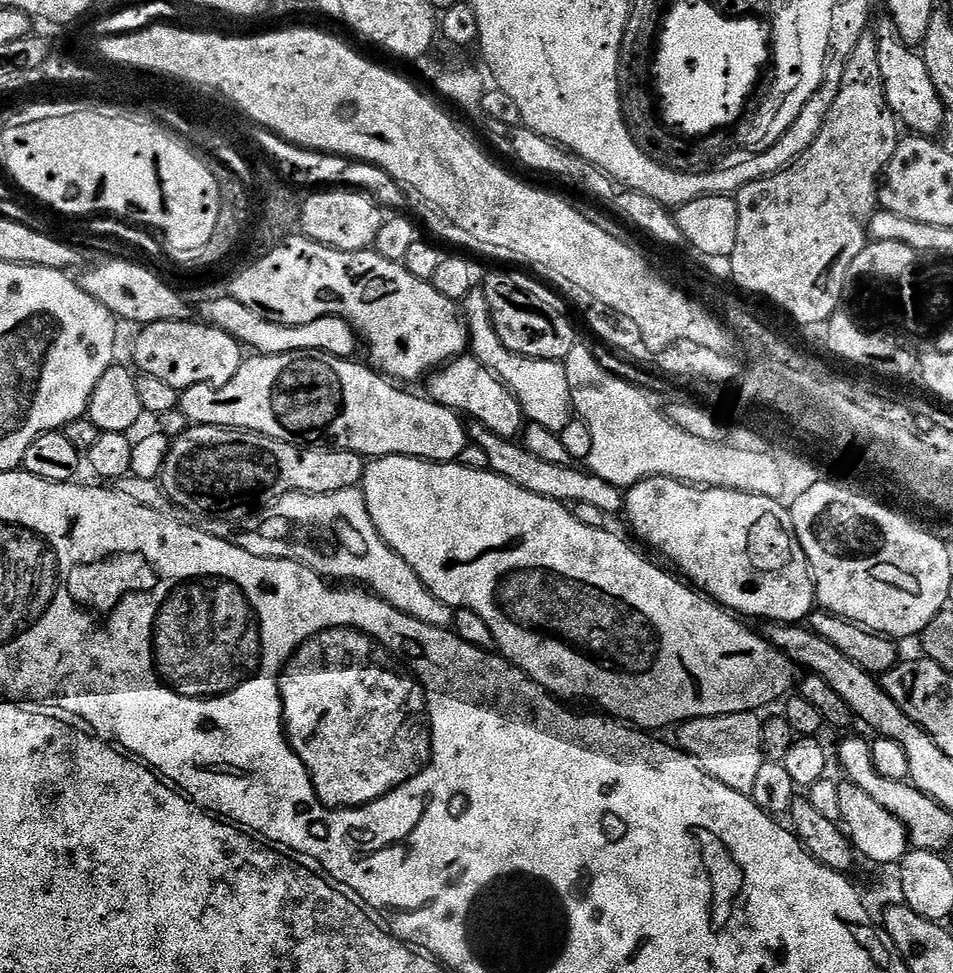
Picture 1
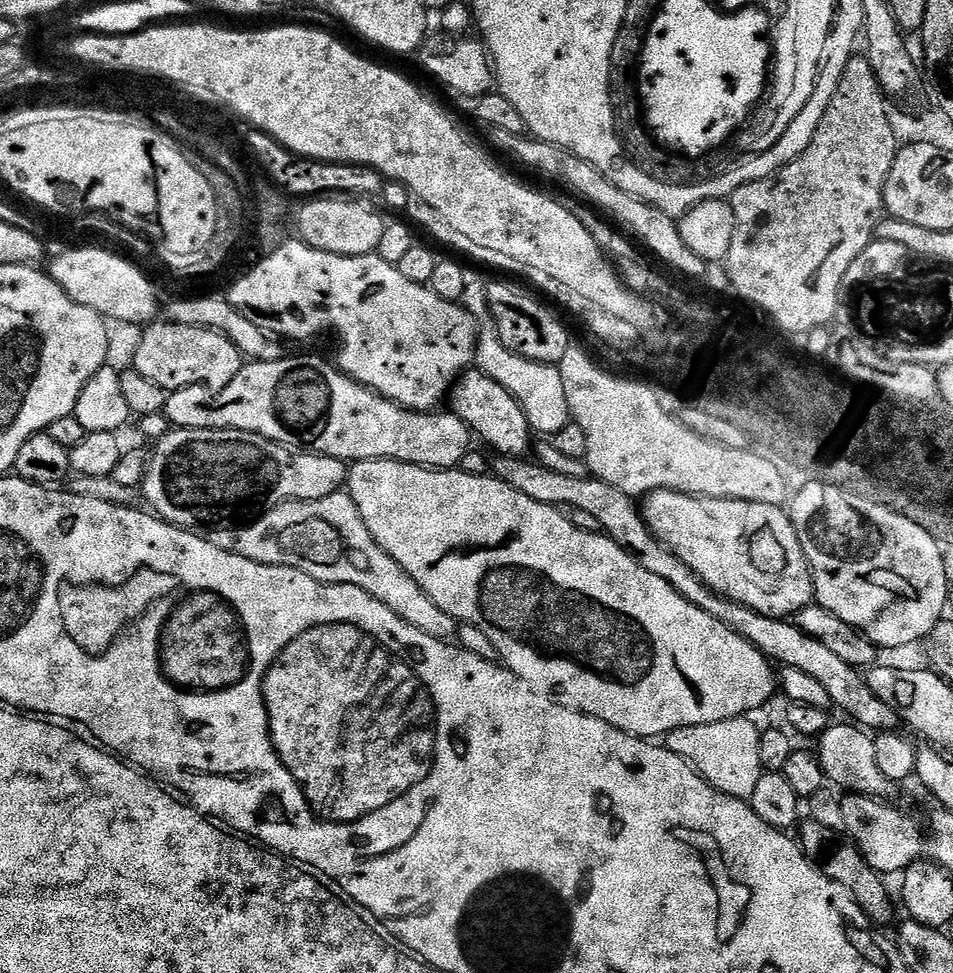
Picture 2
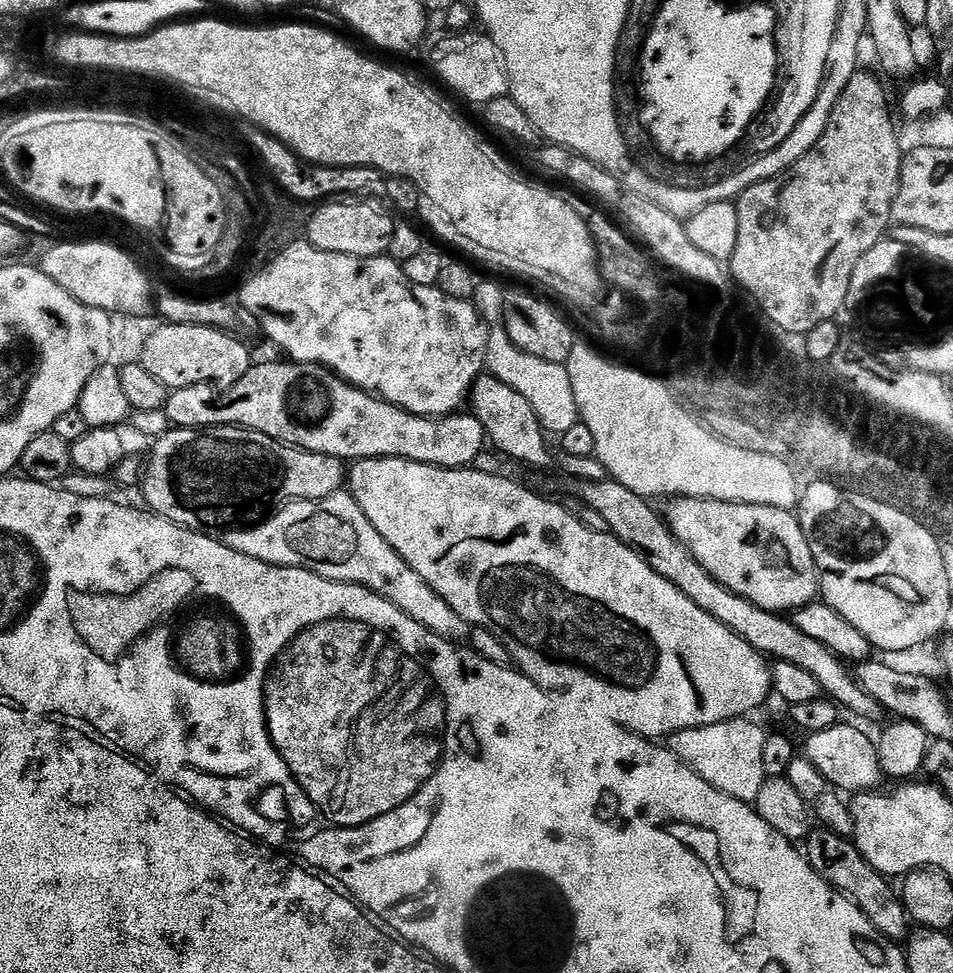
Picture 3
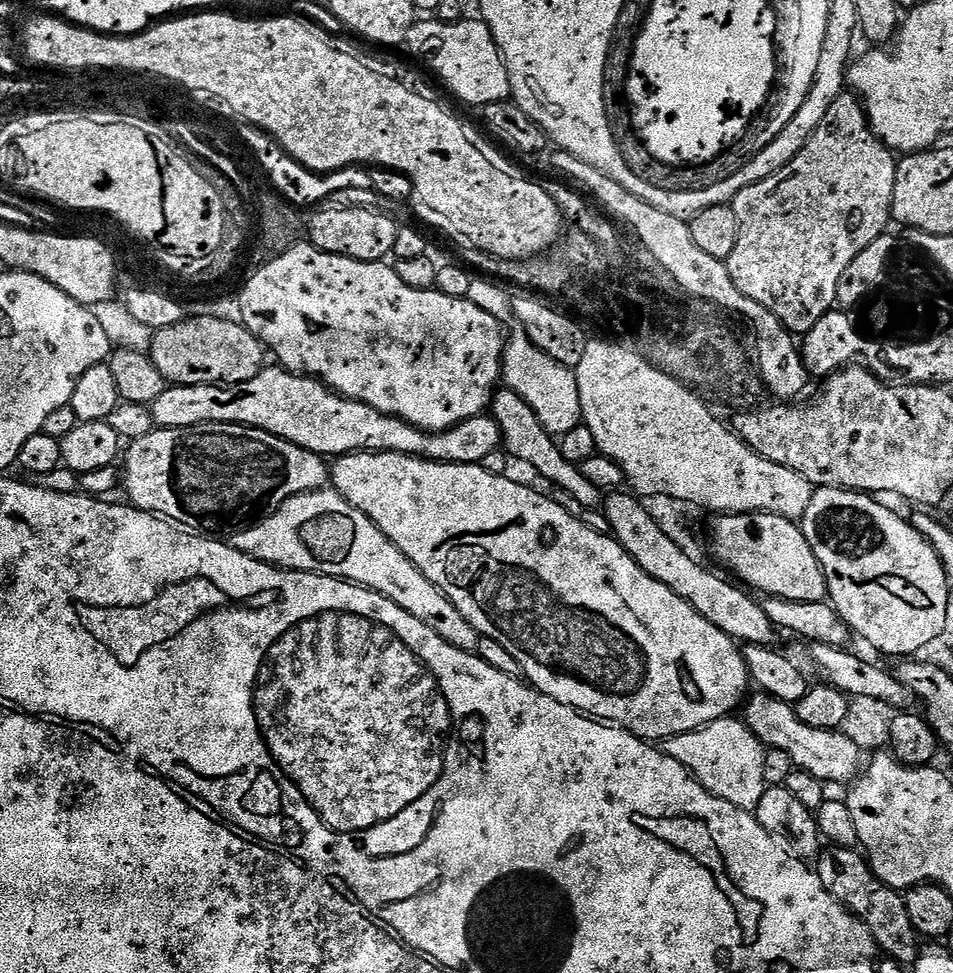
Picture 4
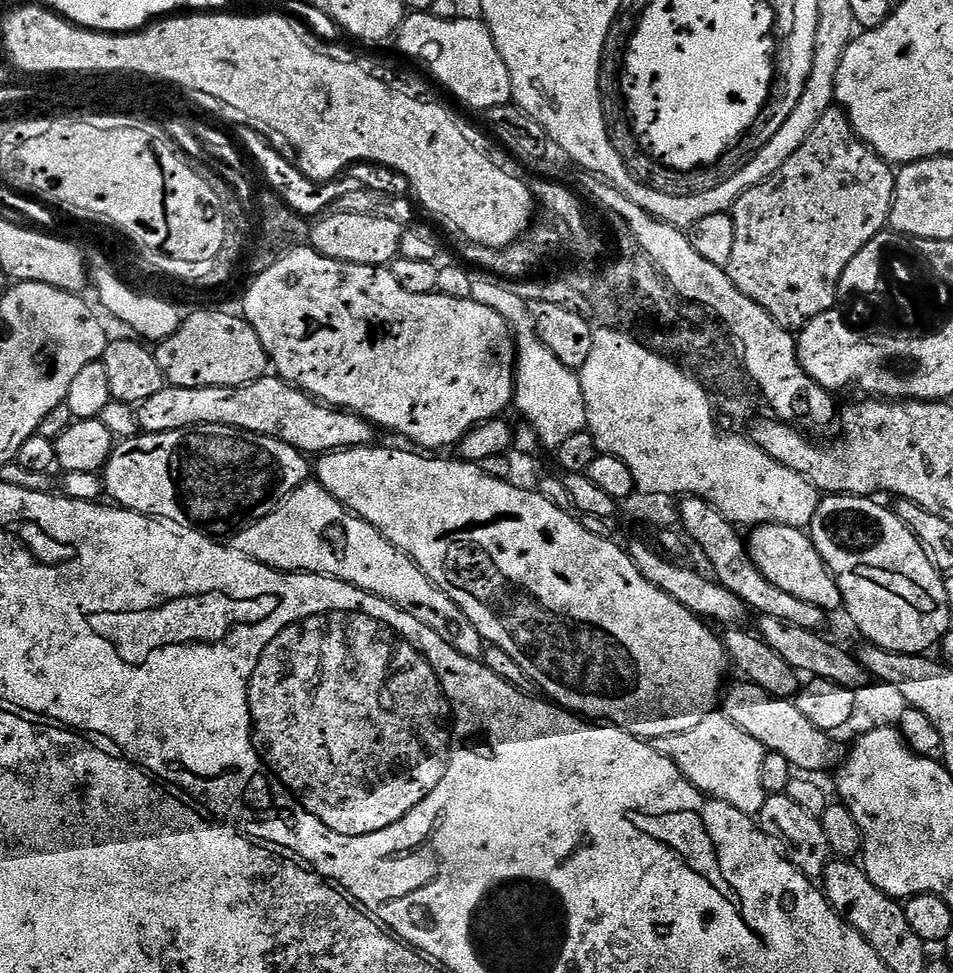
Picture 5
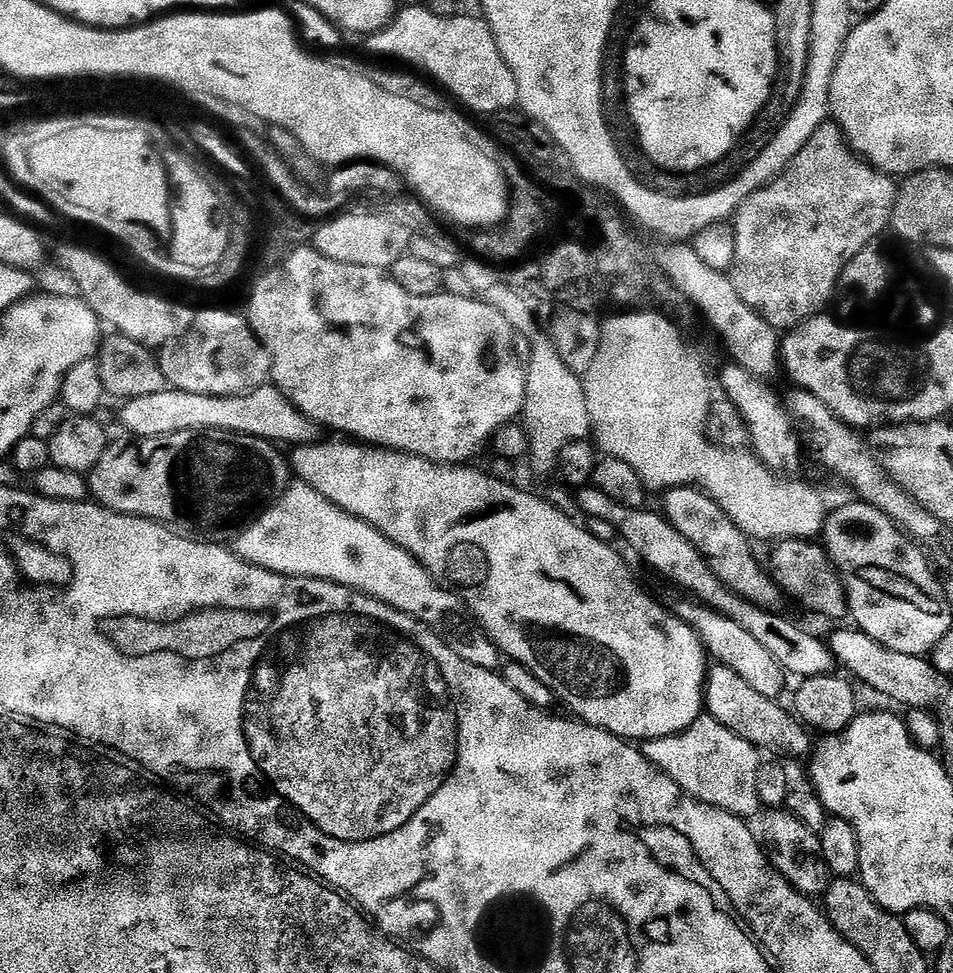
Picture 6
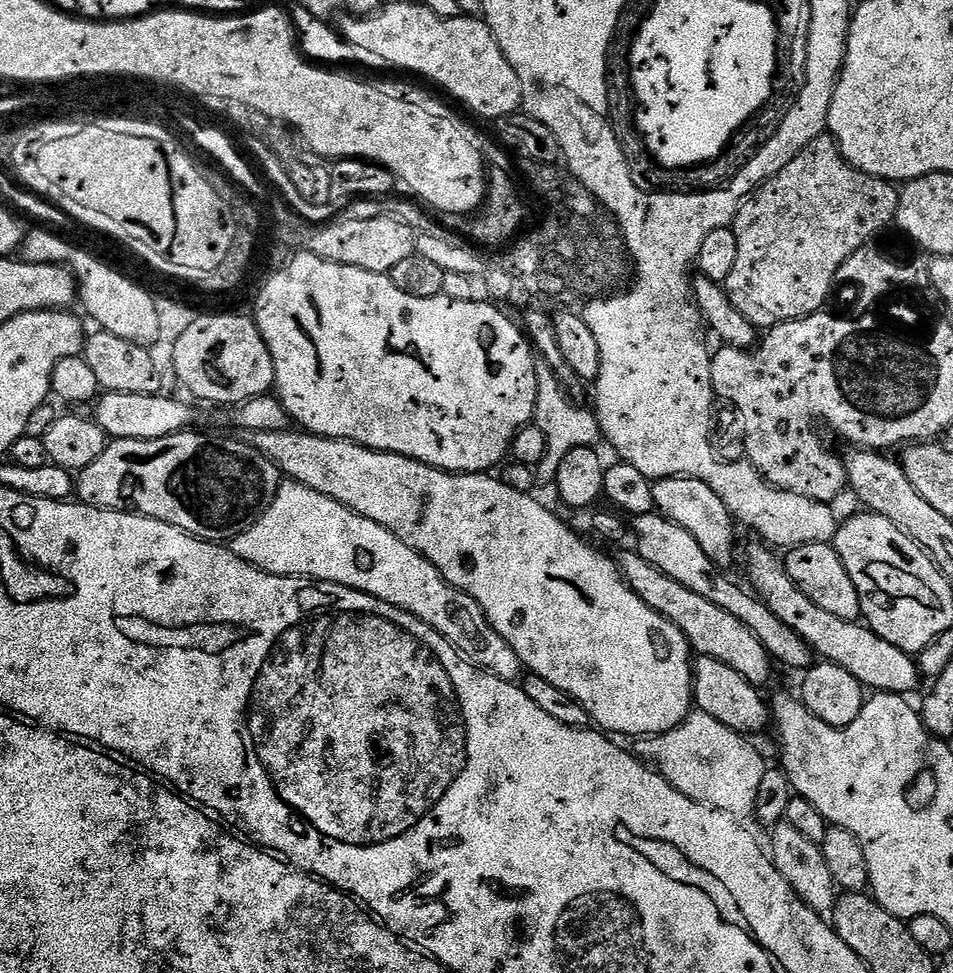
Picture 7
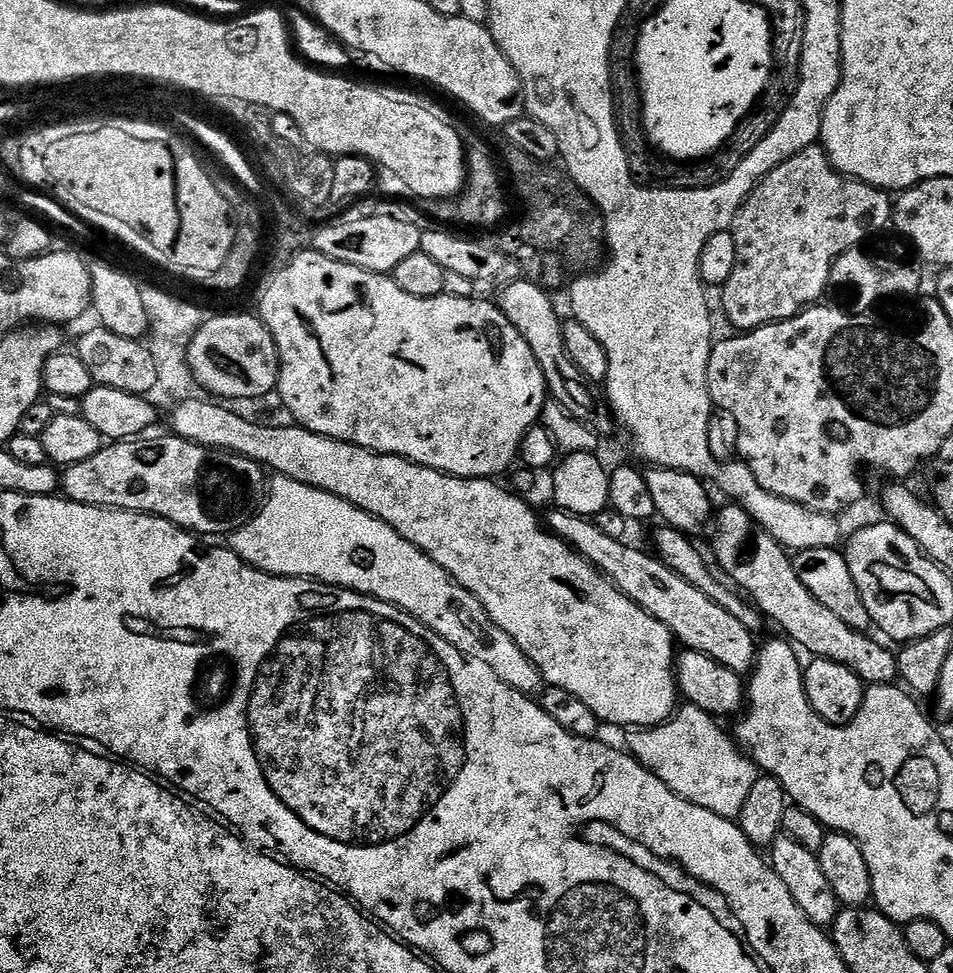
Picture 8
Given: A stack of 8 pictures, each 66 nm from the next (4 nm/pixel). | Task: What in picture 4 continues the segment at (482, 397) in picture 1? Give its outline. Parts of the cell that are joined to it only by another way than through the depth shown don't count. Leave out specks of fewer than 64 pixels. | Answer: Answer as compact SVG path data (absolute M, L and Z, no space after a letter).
M504 386L495 393L490 405L490 414L498 422L502 437L503 451L507 452L513 461L521 460L524 464L532 464L532 468L544 480L549 480L559 491L568 492L583 508L599 509L602 504L602 491L594 486L585 474L580 472L579 467L566 462L560 453L560 445L551 434L544 429L542 422L526 406L526 402L517 392Z

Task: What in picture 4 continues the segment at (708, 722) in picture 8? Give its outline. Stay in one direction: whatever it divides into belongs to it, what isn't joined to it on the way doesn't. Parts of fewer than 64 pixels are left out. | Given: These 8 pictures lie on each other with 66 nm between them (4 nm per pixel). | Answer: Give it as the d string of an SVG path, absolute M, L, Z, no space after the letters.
M743 719L715 720L705 728L695 728L692 732L670 736L663 741L662 751L670 758L682 762L682 766L710 794L751 813L755 813L758 802L762 802L766 787L762 762L766 748L749 730Z

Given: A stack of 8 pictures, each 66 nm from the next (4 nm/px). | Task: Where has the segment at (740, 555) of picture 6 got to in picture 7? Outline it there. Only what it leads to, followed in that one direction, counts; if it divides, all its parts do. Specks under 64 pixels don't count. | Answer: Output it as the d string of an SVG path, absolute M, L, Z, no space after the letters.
M675 476L665 480L655 481L652 485L653 498L655 502L655 511L661 516L667 516L682 530L687 530L691 536L706 550L706 558L717 569L728 570L732 564L732 559L737 559L738 548L736 552L736 531L738 525L733 520L730 510L726 510L726 502L706 486L706 482L698 482L689 476Z

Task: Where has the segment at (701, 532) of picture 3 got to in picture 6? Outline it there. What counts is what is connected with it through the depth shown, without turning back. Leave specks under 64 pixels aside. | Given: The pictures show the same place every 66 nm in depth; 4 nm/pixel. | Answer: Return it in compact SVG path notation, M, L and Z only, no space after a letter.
M782 540L773 548L776 549L772 552L771 571L776 583L791 599L793 596L806 607L816 612L825 612L832 620L840 620L849 615L848 594L843 579L819 543L812 540Z

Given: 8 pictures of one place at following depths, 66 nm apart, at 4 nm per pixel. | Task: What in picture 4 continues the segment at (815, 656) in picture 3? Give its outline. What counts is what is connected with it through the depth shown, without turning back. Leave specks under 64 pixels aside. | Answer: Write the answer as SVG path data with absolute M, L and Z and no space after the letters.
M624 490L613 491L608 496L612 497L609 500L607 497L603 501L602 511L604 517L610 522L612 536L624 547L626 554L630 554L630 558L634 558L634 562L638 562L638 566L642 566L642 570L650 574L650 578L674 590L678 598L682 598L694 611L702 614L706 622L718 626L718 630L722 630L730 639L744 646L749 644L775 645L778 629L770 622L763 603L759 599L751 600L747 596L749 593L739 583L715 576L708 564L699 565L689 559L689 556L681 551L681 547L661 527L654 524L649 514L646 514L642 500L625 492Z

